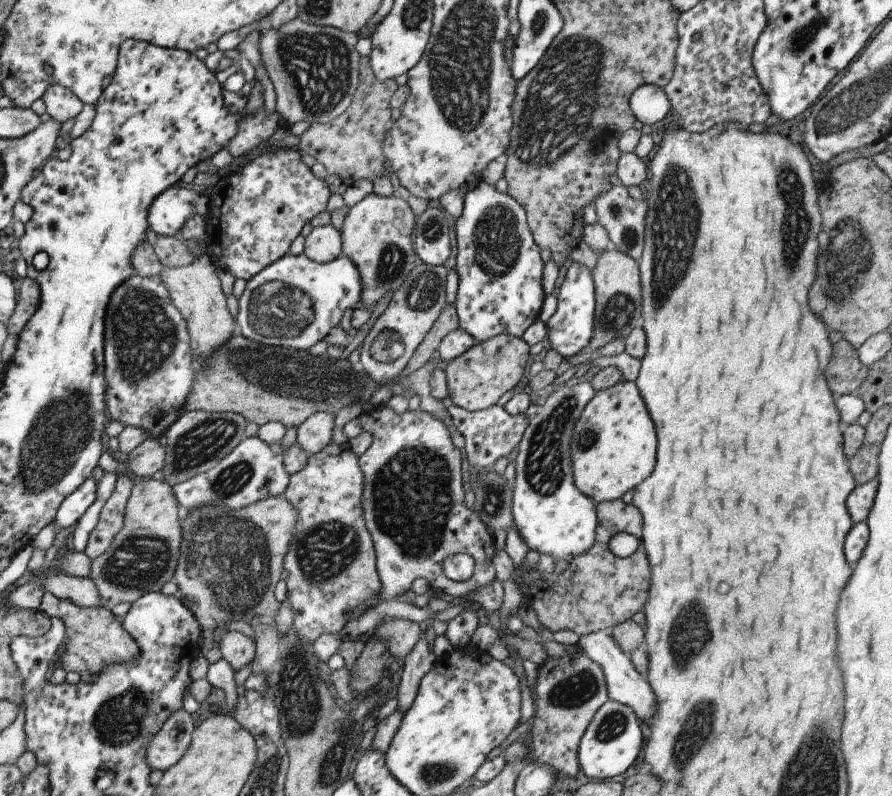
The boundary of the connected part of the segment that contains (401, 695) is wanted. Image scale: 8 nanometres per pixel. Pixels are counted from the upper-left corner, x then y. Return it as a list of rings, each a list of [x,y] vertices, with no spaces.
[[[423,631],[415,642],[415,646],[411,648],[411,652],[400,660],[403,668],[401,668],[401,677],[396,693],[396,709],[402,712],[402,718],[415,698],[421,677],[425,676],[430,668],[433,668],[434,661],[437,659],[422,633]]]

